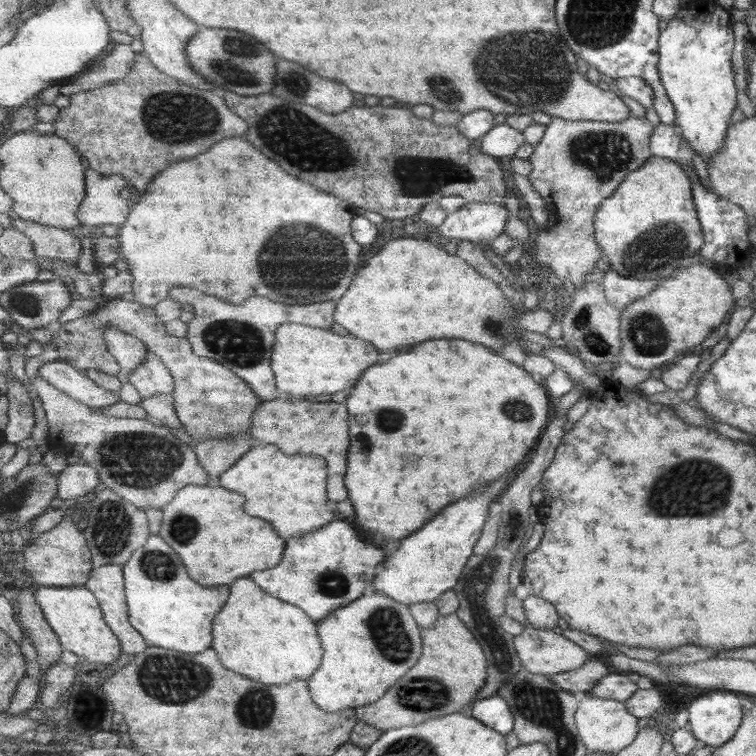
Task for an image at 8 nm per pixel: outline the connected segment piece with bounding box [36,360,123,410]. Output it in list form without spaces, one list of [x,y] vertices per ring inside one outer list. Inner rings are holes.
[[[61,360],[45,363],[37,373],[59,390],[70,394],[78,402],[86,403],[95,409],[107,408],[123,402],[120,395],[99,386],[86,372]]]

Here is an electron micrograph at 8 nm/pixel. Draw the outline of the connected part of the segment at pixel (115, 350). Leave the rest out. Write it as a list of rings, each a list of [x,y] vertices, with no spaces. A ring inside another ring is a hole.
[[[107,327],[104,330],[104,339],[109,352],[125,373],[134,371],[147,358],[148,346],[140,338],[124,330]]]

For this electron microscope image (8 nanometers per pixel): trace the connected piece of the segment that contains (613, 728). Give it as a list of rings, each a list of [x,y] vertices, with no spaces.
[[[590,693],[579,694],[579,701],[574,712],[574,725],[586,753],[613,753],[626,749],[637,734],[637,719],[617,700],[595,698]]]

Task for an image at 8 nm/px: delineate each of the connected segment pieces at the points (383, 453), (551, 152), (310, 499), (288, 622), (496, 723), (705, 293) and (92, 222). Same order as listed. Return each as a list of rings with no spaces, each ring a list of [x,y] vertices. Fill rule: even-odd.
[[[459,338],[457,340],[423,342],[423,344],[415,346],[409,354],[399,354],[387,364],[371,366],[371,370],[367,370],[367,374],[363,374],[363,378],[359,380],[359,386],[355,386],[355,390],[351,392],[345,403],[349,411],[352,438],[346,485],[351,492],[350,500],[353,500],[355,510],[357,510],[357,524],[367,534],[381,532],[387,540],[403,540],[403,538],[411,536],[413,532],[417,532],[421,526],[425,526],[429,520],[433,520],[435,514],[439,514],[449,504],[463,500],[471,492],[477,492],[481,486],[491,486],[493,482],[501,480],[507,472],[513,472],[515,466],[519,466],[525,458],[528,458],[527,454],[537,446],[537,438],[540,439],[543,430],[546,430],[546,426],[549,424],[551,406],[549,406],[547,393],[533,380],[525,368],[495,354],[487,346],[459,340]],[[483,392],[493,392],[493,394],[483,400]]]
[[[629,116],[621,122],[569,121],[565,118],[551,118],[544,138],[535,147],[529,161],[532,166],[528,180],[543,198],[548,210],[548,220],[539,227],[536,236],[536,258],[546,270],[553,270],[562,281],[569,280],[574,288],[582,288],[585,273],[595,270],[593,265],[602,257],[601,247],[594,238],[594,217],[601,200],[609,198],[627,173],[643,165],[649,154],[647,143],[652,127],[645,117]]]
[[[262,444],[246,452],[218,483],[245,496],[247,514],[268,520],[283,540],[303,536],[333,522],[335,514],[327,507],[328,462],[315,455],[285,454],[277,445]]]
[[[250,576],[238,578],[231,585],[227,606],[219,612],[213,622],[215,630],[215,650],[219,650],[219,658],[229,670],[243,674],[247,678],[255,678],[267,684],[287,684],[293,680],[309,680],[317,668],[321,666],[324,650],[317,630],[317,622],[313,622],[299,606],[293,606],[283,599],[263,590]]]
[[[493,696],[493,698],[479,700],[473,706],[475,708],[469,710],[468,713],[478,718],[481,722],[486,723],[487,726],[504,735],[509,734],[509,732],[514,732],[514,714],[509,708],[509,704],[501,696]]]
[[[699,263],[677,270],[677,276],[671,280],[657,282],[657,288],[643,298],[635,298],[623,310],[619,317],[620,353],[617,358],[635,368],[663,369],[672,358],[689,348],[701,344],[709,334],[716,329],[731,312],[733,301],[727,283],[714,268],[707,268]]]
[[[91,167],[86,170],[86,198],[78,217],[82,229],[105,224],[122,227],[128,217],[136,197],[123,198],[121,192],[131,185],[123,175],[104,175]]]

